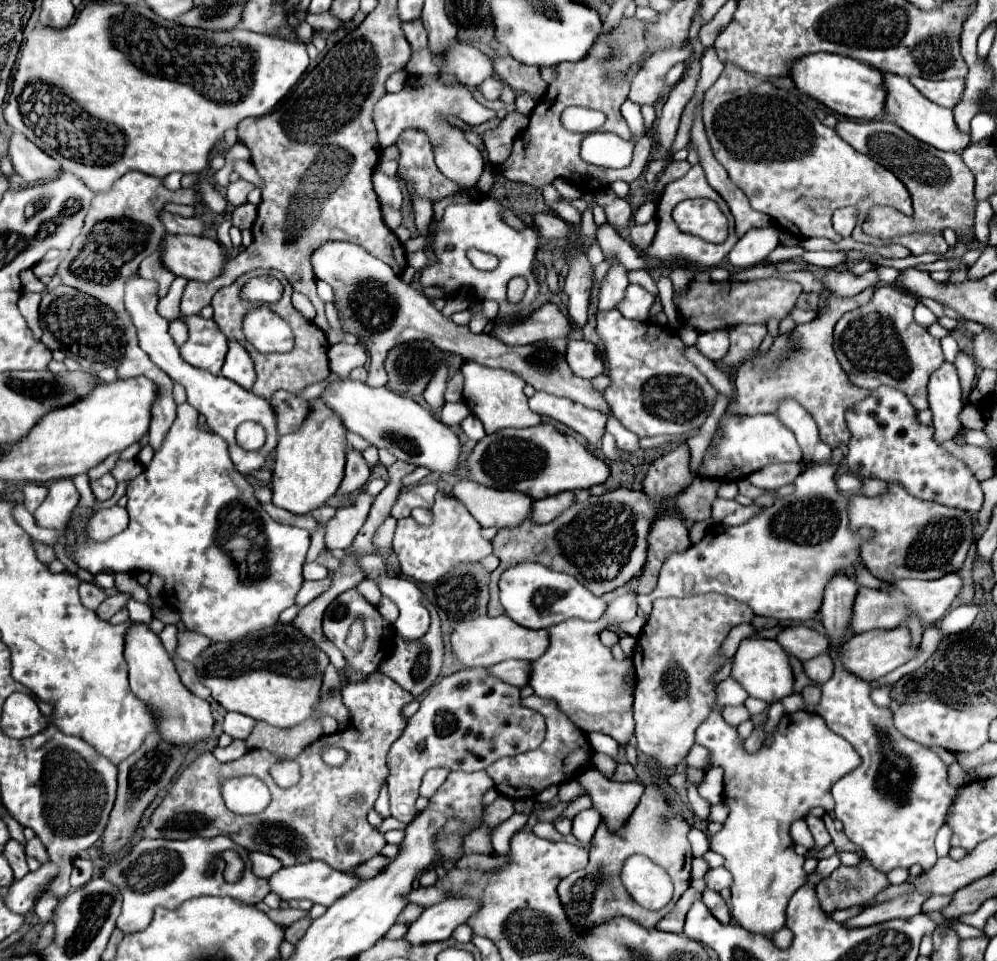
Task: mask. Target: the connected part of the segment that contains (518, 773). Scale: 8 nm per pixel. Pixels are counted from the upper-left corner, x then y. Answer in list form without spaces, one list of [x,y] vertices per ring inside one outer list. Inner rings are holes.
[[[538,695],[522,699],[524,707],[530,707],[546,717],[546,739],[544,743],[534,749],[520,753],[516,757],[504,757],[492,763],[486,773],[494,779],[496,791],[512,801],[516,799],[534,799],[550,785],[560,785],[568,779],[574,779],[576,773],[582,773],[586,767],[592,767],[592,747],[588,743],[586,733],[574,725],[560,709],[558,703],[552,699],[544,699]]]

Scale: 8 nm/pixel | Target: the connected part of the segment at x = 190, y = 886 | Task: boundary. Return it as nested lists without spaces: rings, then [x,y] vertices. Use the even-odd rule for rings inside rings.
[[[218,835],[212,839],[204,837],[192,837],[186,841],[168,841],[168,839],[142,839],[136,843],[136,847],[120,861],[112,863],[106,867],[104,877],[116,887],[120,887],[124,905],[122,913],[116,921],[116,927],[124,933],[134,933],[140,929],[146,929],[154,917],[156,907],[164,909],[178,909],[184,901],[192,897],[202,897],[202,895],[218,895],[218,897],[232,897],[236,901],[242,901],[246,905],[256,905],[260,903],[268,893],[268,879],[260,879],[252,875],[252,865],[248,863],[248,851],[244,847],[236,847],[232,839]],[[232,849],[240,855],[244,861],[244,871],[242,877],[236,883],[226,883],[224,879],[224,861],[218,859],[220,851]],[[210,863],[216,863],[216,873],[212,877],[206,877],[206,867]]]

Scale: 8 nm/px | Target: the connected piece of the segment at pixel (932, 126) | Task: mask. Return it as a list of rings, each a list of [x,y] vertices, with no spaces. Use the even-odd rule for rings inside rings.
[[[884,73],[884,87],[888,91],[886,115],[898,127],[902,127],[904,131],[908,131],[916,139],[920,139],[920,141],[924,141],[924,143],[928,143],[940,151],[962,153],[970,145],[970,135],[956,127],[954,117],[952,117],[952,109],[944,109],[944,107],[928,101],[906,77]]]

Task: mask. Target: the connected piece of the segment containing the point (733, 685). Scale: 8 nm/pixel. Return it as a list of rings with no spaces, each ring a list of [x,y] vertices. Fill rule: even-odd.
[[[728,677],[718,685],[718,705],[738,705],[740,701],[744,701],[748,695],[744,691],[744,687],[734,679]]]

